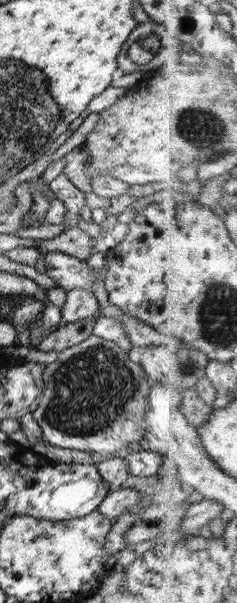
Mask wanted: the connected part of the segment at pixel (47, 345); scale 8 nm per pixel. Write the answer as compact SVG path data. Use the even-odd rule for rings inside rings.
M87 317L60 325L55 331L51 331L45 338L41 339L36 350L59 352L64 348L79 344L92 334L94 319L94 317Z

